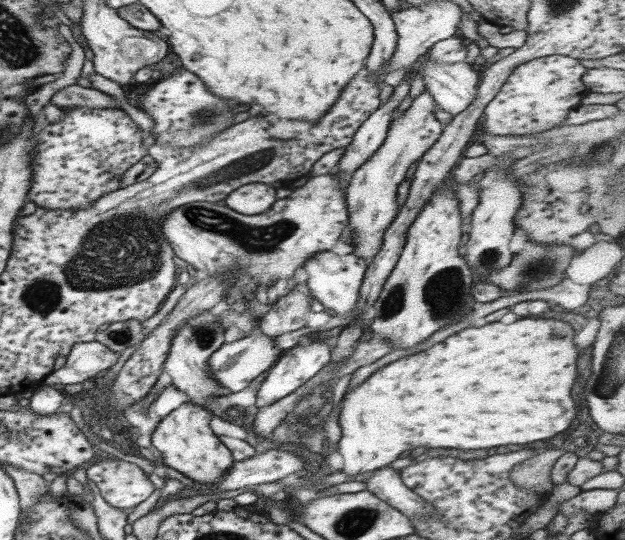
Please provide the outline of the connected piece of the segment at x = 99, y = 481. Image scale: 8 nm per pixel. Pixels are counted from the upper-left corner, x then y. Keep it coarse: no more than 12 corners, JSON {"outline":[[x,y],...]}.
{"outline":[[94,459],[85,473],[113,508],[134,508],[154,491],[129,462]]}

